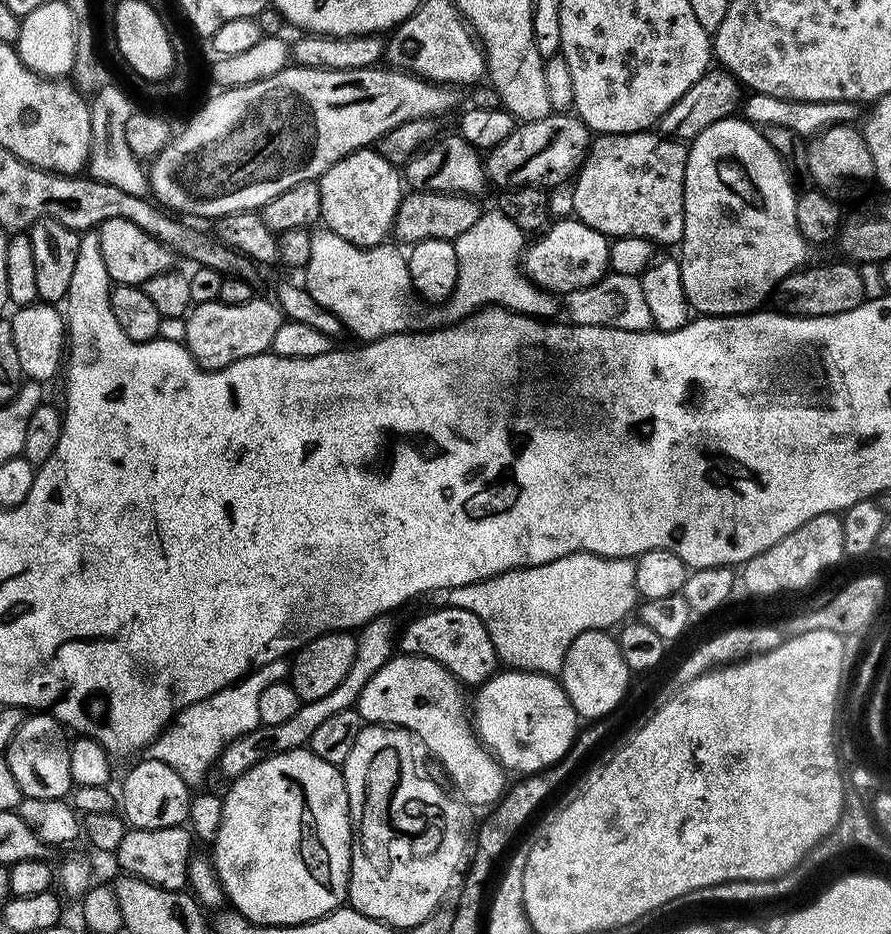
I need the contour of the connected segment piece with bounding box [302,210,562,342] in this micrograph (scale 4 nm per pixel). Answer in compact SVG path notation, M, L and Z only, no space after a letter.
M499 210L481 211L480 220L466 230L462 237L462 247L459 249L460 265L458 266L458 282L447 300L436 302L429 306L420 299L412 279L408 273L408 261L405 253L399 247L391 248L388 242L373 248L360 248L352 245L346 238L327 230L311 233L310 258L306 268L303 269L303 283L315 302L320 303L326 310L339 318L343 327L354 335L361 336L361 341L380 340L390 334L399 332L427 332L433 328L451 326L474 315L480 309L489 306L506 308L509 312L517 312L523 316L537 318L552 318L556 311L562 308L561 301L545 288L533 284L522 271L522 257L526 247L526 233L518 228L506 215Z

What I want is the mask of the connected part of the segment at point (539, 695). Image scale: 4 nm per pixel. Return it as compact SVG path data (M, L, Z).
M500 670L485 684L479 685L475 692L474 727L476 734L480 737L481 744L495 756L500 767L509 773L541 772L543 768L557 764L568 753L570 746L576 740L578 717L559 679L544 676L540 672Z

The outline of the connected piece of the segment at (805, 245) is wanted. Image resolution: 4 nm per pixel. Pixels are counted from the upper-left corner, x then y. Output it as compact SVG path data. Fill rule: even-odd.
M743 118L719 120L690 141L684 179L684 239L678 245L678 259L682 286L693 313L742 316L757 311L763 305L760 303L775 293L776 286L807 261L810 244L795 217L797 197L782 158L755 124Z

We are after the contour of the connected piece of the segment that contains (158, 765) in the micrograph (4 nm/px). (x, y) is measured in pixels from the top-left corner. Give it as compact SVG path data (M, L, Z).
M143 759L135 761L137 764L125 774L120 784L120 792L118 788L118 808L125 821L132 828L142 830L166 830L166 826L187 825L194 795L188 781L178 774L178 770L166 766L166 762Z

